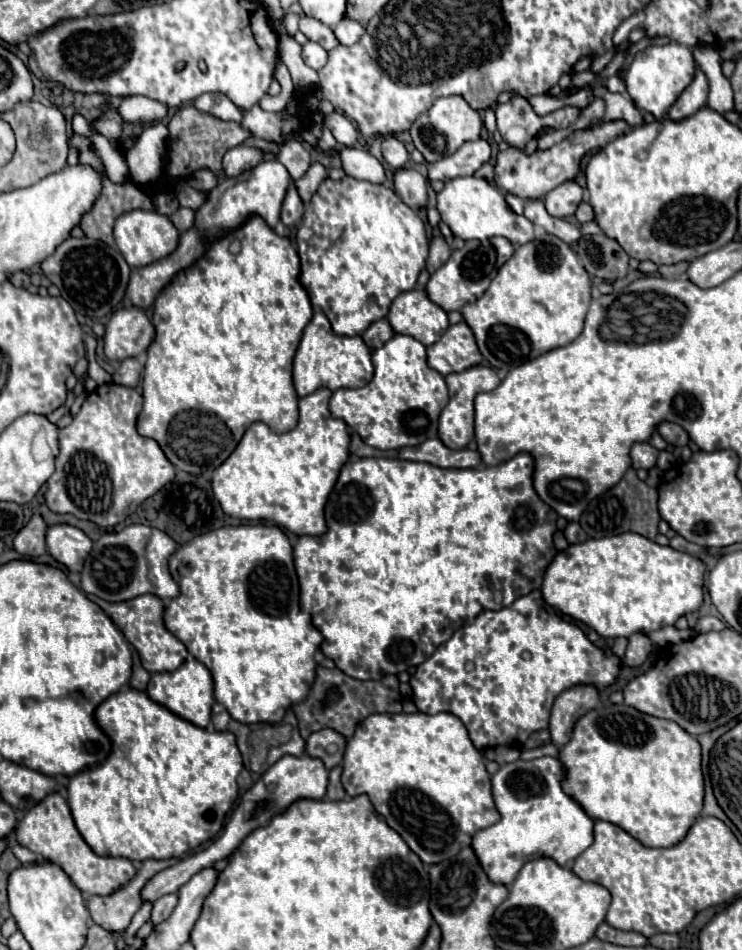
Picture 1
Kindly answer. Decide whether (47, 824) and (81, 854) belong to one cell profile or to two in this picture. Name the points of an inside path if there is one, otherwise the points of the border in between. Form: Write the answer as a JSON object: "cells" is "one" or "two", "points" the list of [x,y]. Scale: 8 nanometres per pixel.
{"cells":"one","points":[[55,835],[81,848]]}

